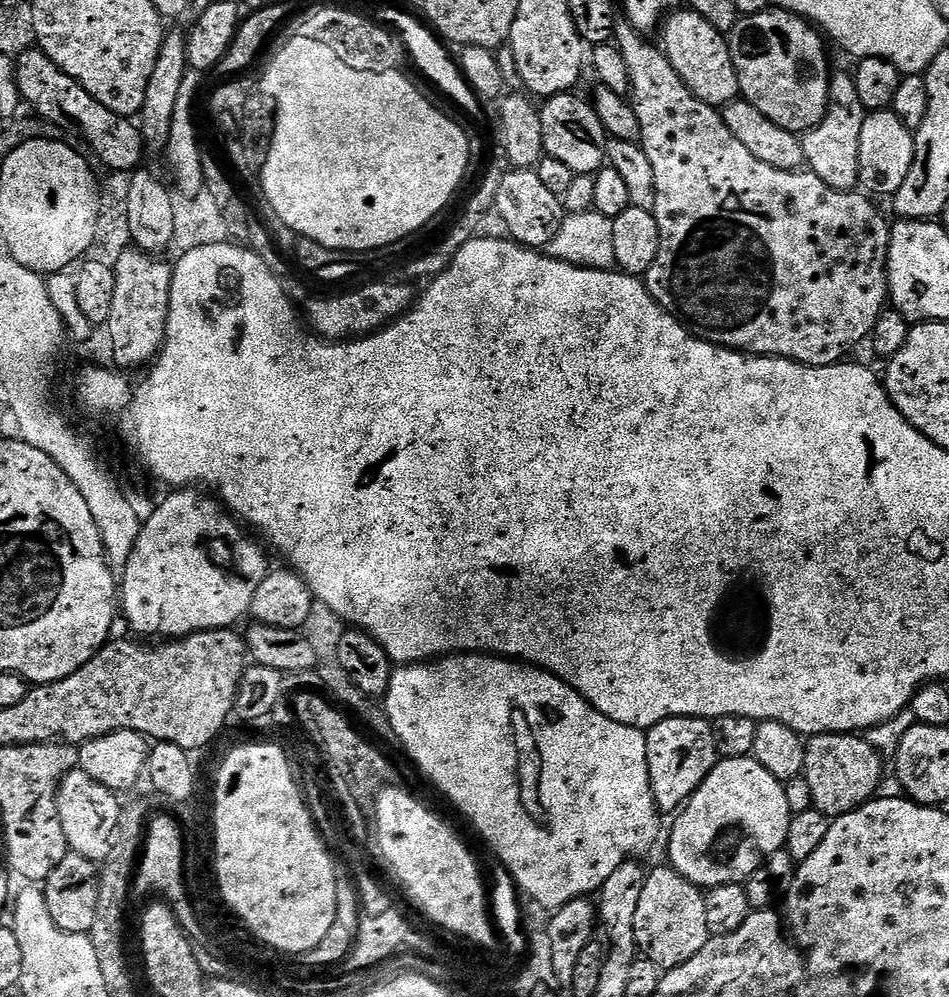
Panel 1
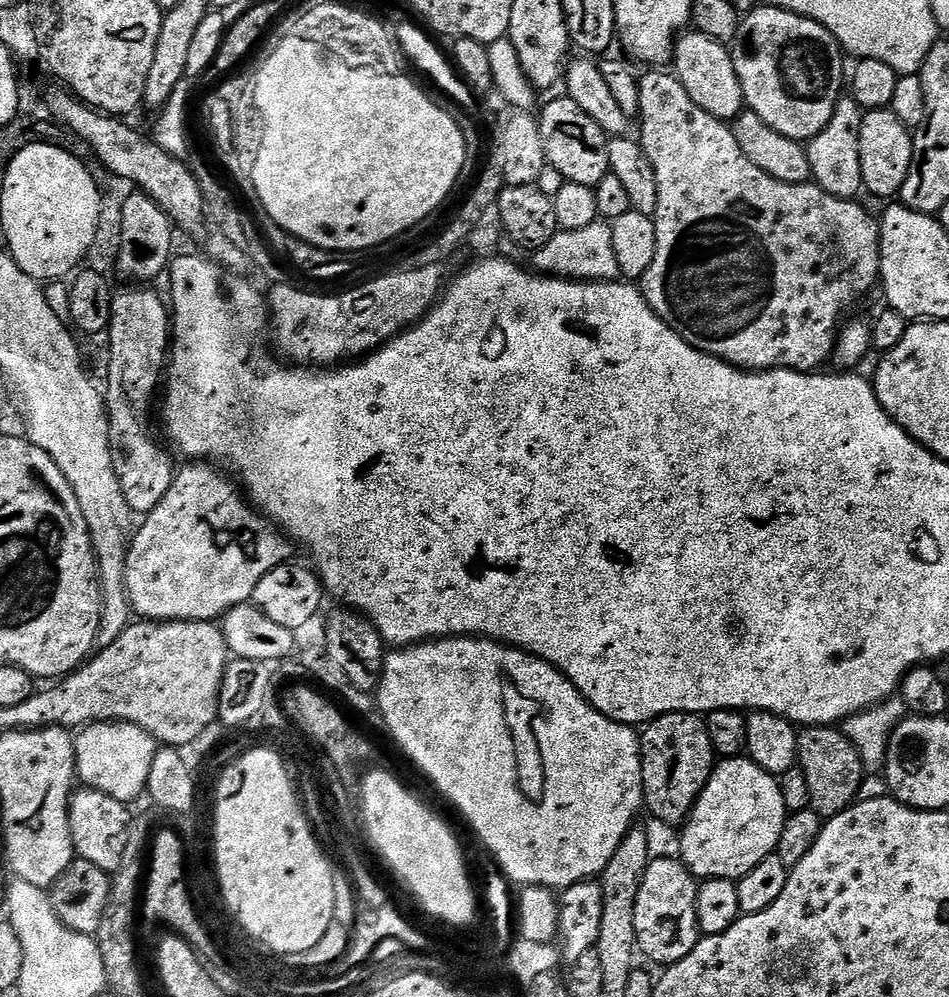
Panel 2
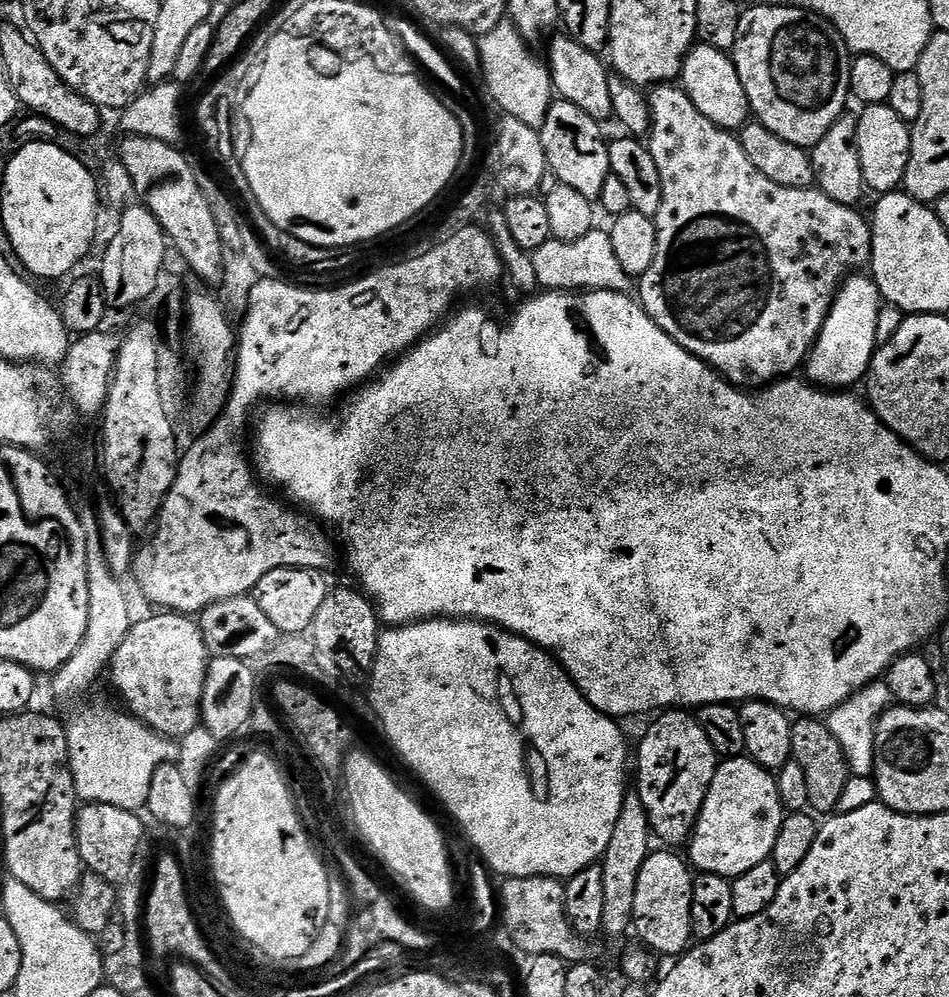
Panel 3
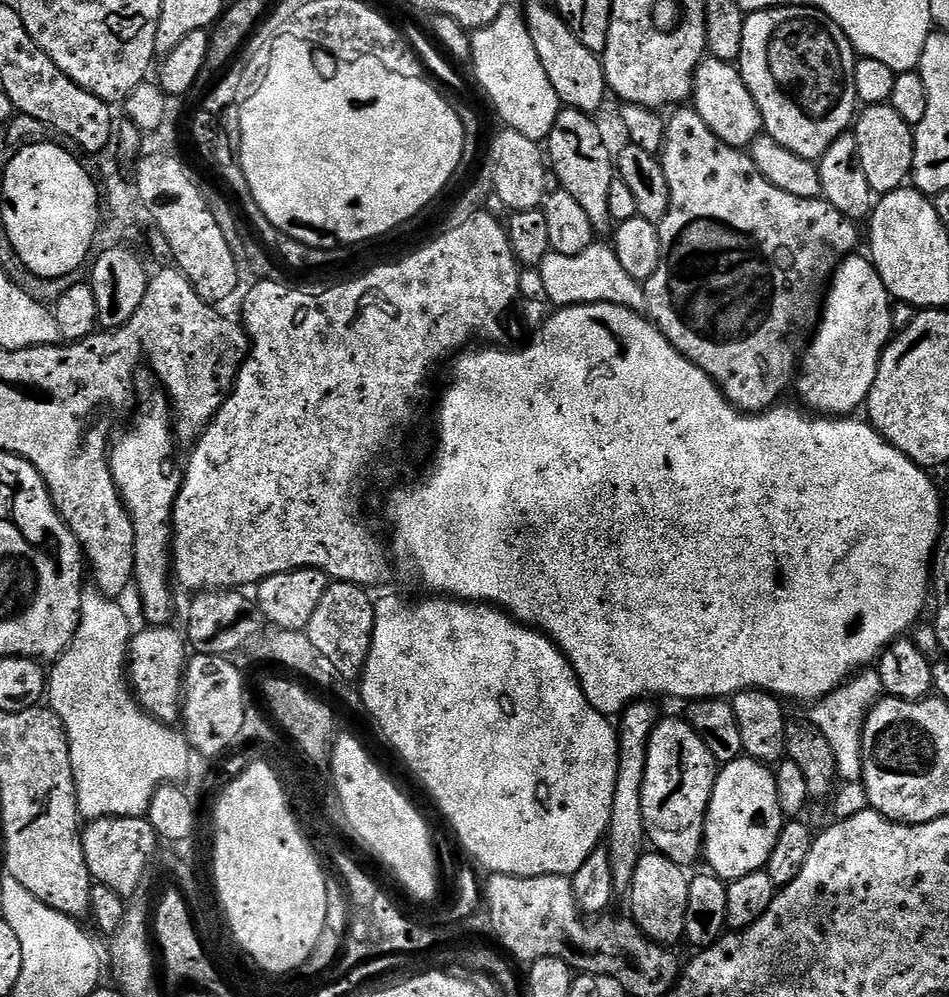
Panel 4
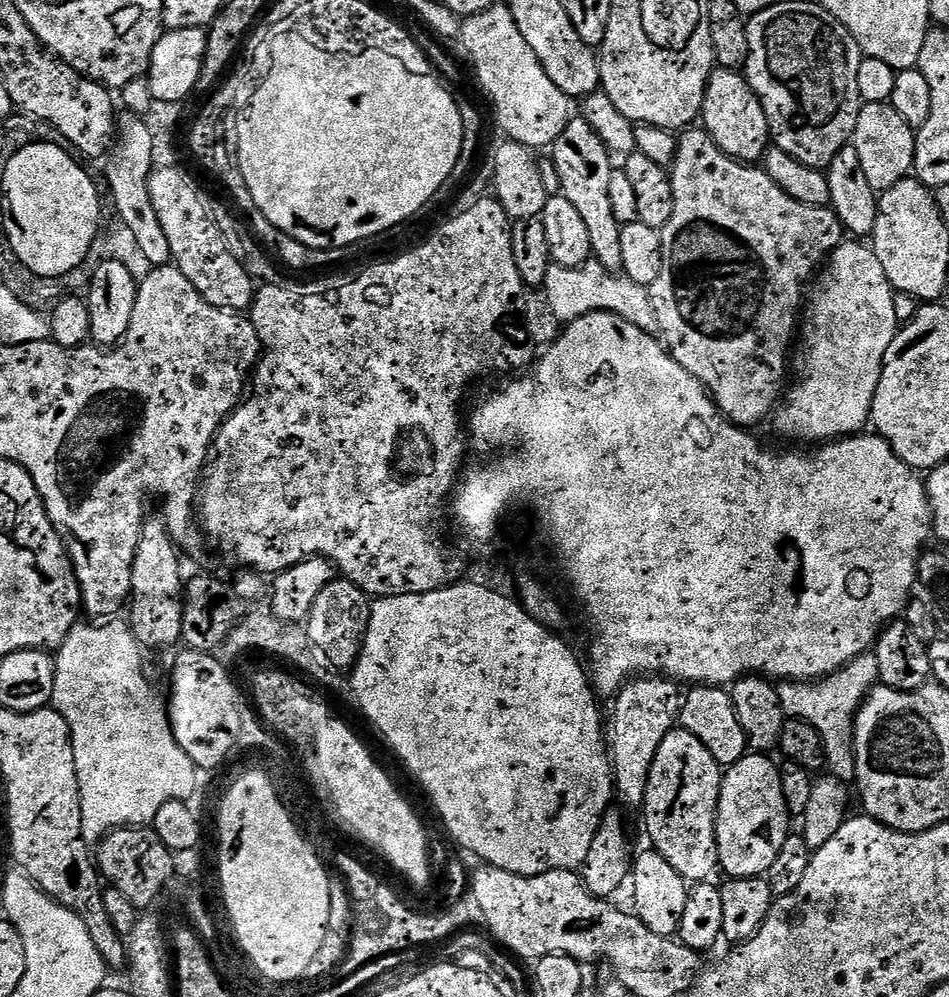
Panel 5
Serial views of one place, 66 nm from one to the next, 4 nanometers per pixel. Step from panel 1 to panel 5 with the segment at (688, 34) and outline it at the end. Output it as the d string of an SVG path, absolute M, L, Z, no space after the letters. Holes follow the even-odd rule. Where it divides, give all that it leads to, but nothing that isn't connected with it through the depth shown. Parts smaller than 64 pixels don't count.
M720 68L713 71L704 95L702 127L714 138L714 142L730 158L743 164L755 165L763 161L770 147L768 119L747 79L739 71Z

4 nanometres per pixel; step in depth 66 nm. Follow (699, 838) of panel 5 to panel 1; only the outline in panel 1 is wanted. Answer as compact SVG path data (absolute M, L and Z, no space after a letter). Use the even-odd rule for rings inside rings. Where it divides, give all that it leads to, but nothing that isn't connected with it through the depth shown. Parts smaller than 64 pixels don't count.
M665 716L657 719L647 729L646 735L650 786L656 807L664 814L675 813L687 804L718 763L714 730L711 723L702 716Z

